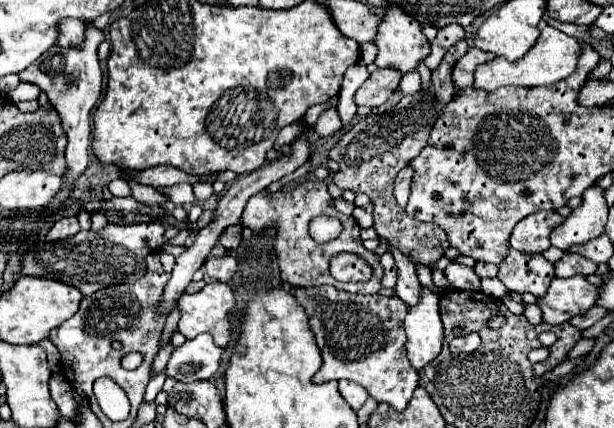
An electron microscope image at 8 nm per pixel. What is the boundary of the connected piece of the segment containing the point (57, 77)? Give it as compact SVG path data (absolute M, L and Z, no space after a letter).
M86 21L86 39L80 43L80 47L64 49L60 45L54 45L44 53L44 57L36 59L30 67L26 67L22 73L18 73L20 81L38 85L40 91L50 99L54 109L58 111L62 119L62 127L68 137L68 147L66 147L66 163L68 163L68 173L66 173L66 183L60 189L60 193L54 197L50 203L52 209L58 209L64 205L64 199L70 193L72 181L88 167L88 143L90 143L90 113L100 97L102 91L102 67L98 61L98 45L104 41L104 31L96 29L92 21Z

